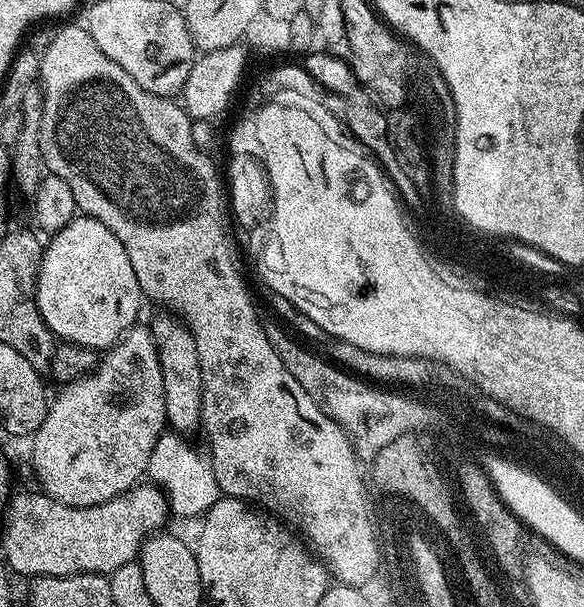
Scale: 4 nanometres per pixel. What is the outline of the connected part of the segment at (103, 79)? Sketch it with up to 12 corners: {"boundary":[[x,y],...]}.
{"boundary":[[83,26],[40,148],[183,319],[221,492],[337,584],[376,566],[352,454],[270,343],[177,100]]}

